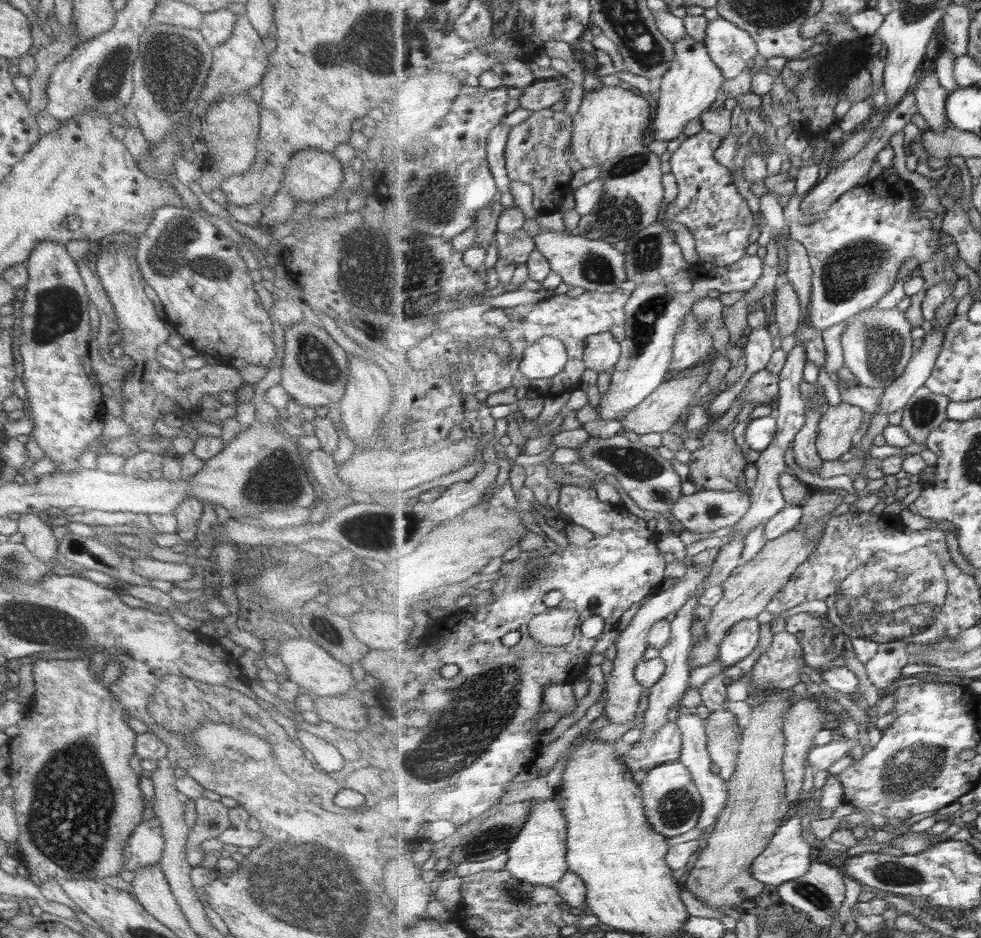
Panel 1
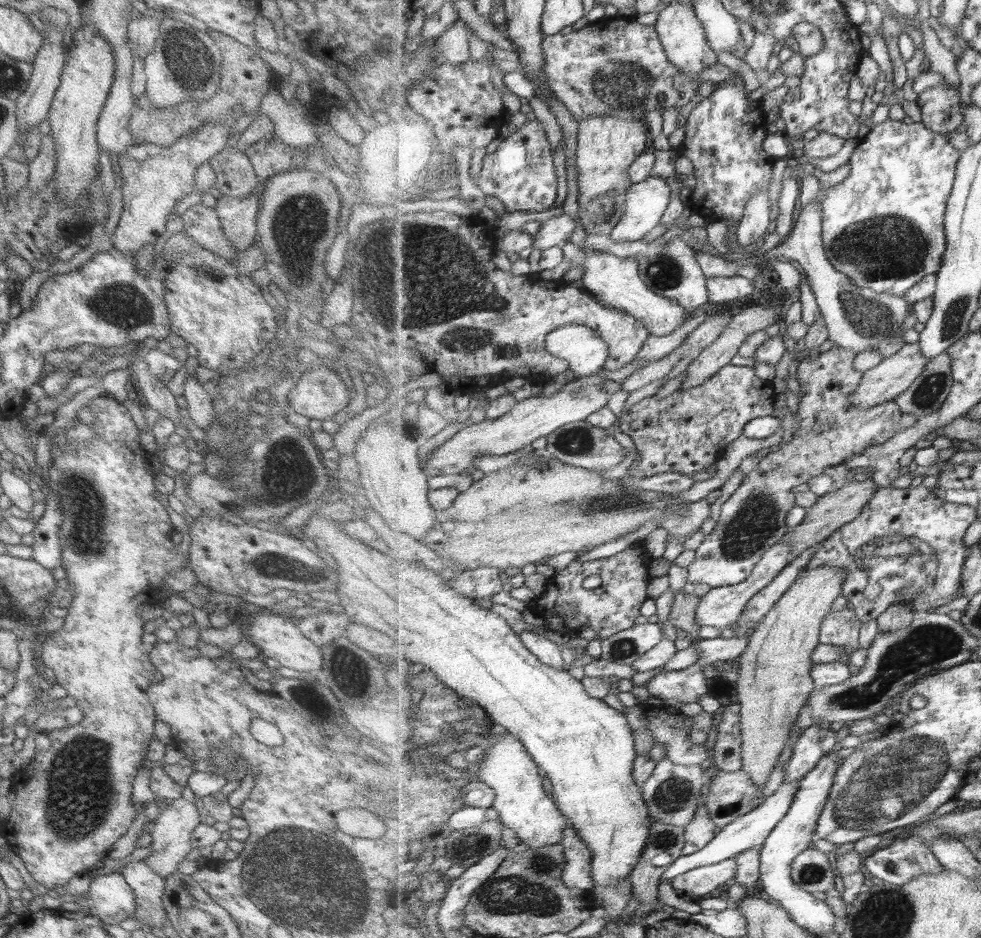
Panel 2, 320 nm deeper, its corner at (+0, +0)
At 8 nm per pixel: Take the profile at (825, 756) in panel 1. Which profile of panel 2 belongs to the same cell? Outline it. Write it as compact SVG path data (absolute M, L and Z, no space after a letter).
M794 780L794 782L785 782L769 797L764 800L758 807L755 807L751 812L745 813L743 816L733 820L724 826L717 833L717 836L705 847L697 852L688 855L681 855L673 863L666 866L667 872L663 874L662 880L670 881L670 883L679 876L687 872L701 868L702 866L711 866L719 864L735 855L745 852L747 849L761 849L767 842L767 838L771 832L776 829L776 826L787 816L791 805L793 804L796 792L799 790L802 780Z

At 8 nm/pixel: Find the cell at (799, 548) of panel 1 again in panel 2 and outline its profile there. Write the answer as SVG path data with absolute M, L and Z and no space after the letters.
M869 478L863 480L863 482L851 482L851 484L843 486L840 490L819 497L815 506L808 509L805 520L796 528L789 529L789 533L785 535L785 539L781 544L791 546L793 556L799 558L805 550L825 542L833 534L836 534L837 530L842 529L849 522L853 522L863 512L863 509L866 508L877 491L878 488L875 486L875 482Z

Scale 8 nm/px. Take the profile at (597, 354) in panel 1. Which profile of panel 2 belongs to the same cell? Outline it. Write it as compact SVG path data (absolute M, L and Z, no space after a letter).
M567 324L550 332L546 338L549 352L565 359L575 377L588 377L603 370L610 348L599 333L588 326Z

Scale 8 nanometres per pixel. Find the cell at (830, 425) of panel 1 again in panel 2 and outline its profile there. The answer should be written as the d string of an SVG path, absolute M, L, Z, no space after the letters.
M920 341L907 343L897 354L884 358L872 369L865 372L861 384L853 395L849 396L849 404L857 406L859 410L869 410L875 406L881 406L885 402L891 402L904 394L911 385L923 374L925 367L929 364L930 358L923 354Z

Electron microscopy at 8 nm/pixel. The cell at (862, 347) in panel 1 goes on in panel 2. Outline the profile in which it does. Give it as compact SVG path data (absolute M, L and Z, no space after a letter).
M828 188L819 189L815 198L801 210L790 236L777 244L772 253L802 266L816 294L830 332L830 340L837 344L838 349L859 354L867 348L875 348L883 359L889 358L907 344L903 342L903 333L906 331L903 331L903 322L907 318L910 303L905 297L860 287L850 276L839 272L830 258L827 258L822 237L823 200L827 191Z

